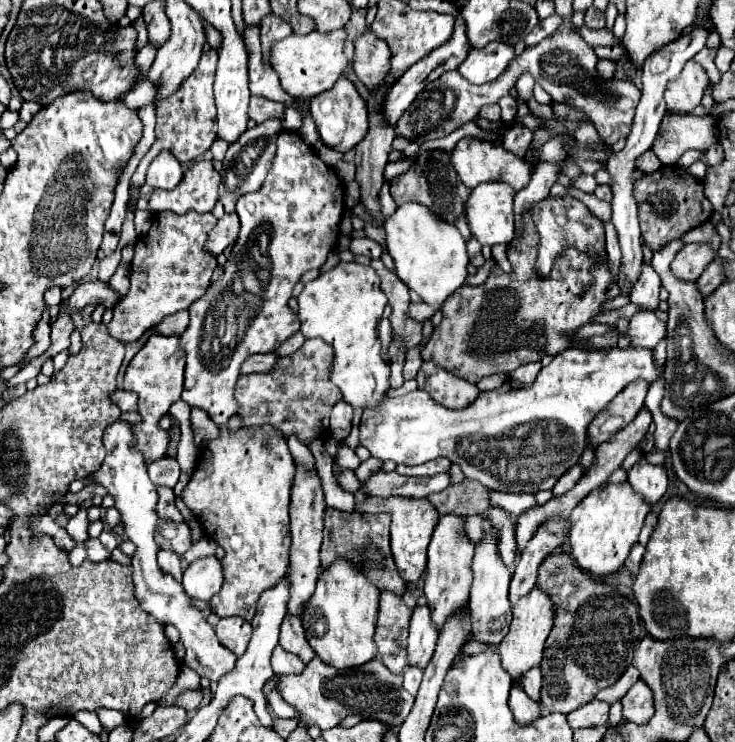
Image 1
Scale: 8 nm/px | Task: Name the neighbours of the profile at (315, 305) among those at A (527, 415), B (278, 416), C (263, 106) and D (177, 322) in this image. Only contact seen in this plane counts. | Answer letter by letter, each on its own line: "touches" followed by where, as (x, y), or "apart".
A: touches (374, 405)
B: touches (331, 364)
C: apart
D: apart

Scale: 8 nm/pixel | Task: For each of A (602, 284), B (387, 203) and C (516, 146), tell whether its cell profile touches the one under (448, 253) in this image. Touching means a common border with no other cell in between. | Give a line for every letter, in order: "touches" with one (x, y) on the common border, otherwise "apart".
A: touches (451, 294)
B: touches (392, 213)
C: apart

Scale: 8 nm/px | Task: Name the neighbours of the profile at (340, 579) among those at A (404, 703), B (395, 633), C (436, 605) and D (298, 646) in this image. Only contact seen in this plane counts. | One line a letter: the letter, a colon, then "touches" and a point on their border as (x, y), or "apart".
A: touches (343, 668)
B: touches (375, 625)
C: apart
D: touches (305, 636)

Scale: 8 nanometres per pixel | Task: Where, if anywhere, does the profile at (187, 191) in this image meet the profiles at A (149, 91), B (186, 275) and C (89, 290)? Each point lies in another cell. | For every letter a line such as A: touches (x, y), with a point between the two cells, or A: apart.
A: apart
B: touches (182, 214)
C: apart

